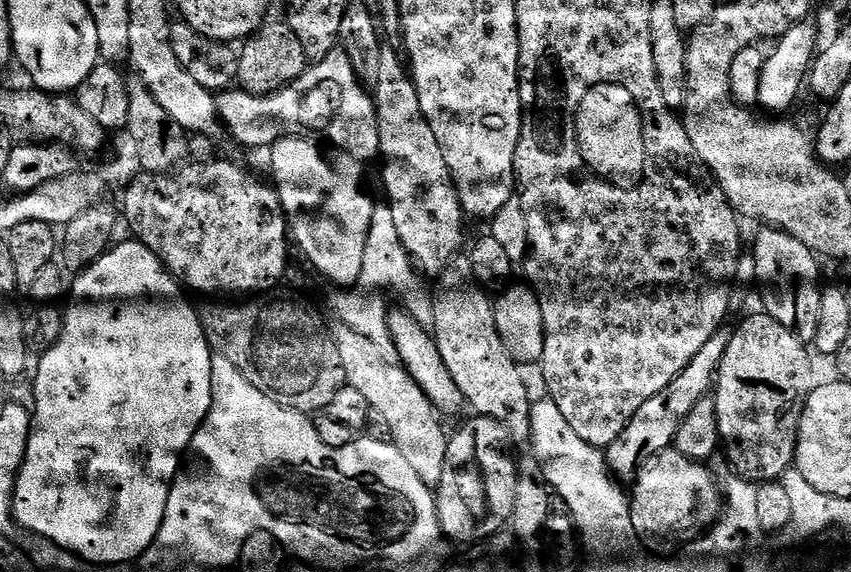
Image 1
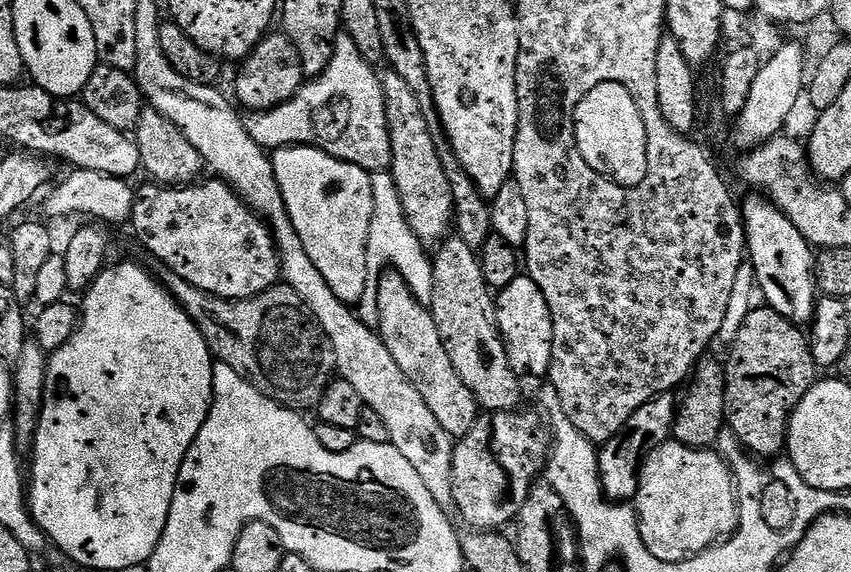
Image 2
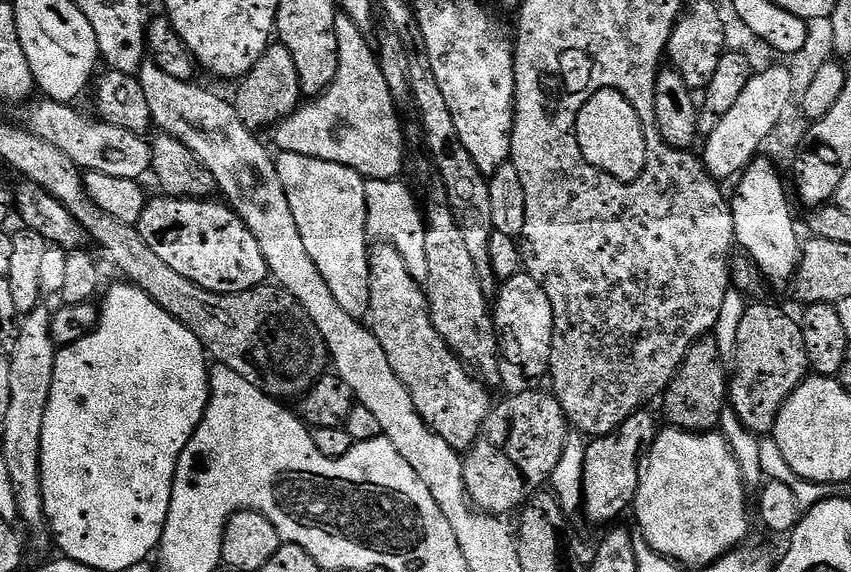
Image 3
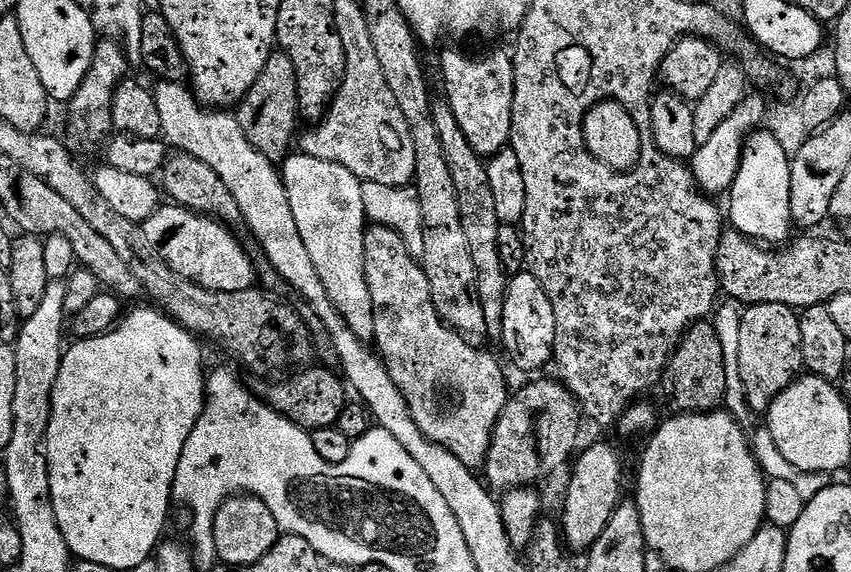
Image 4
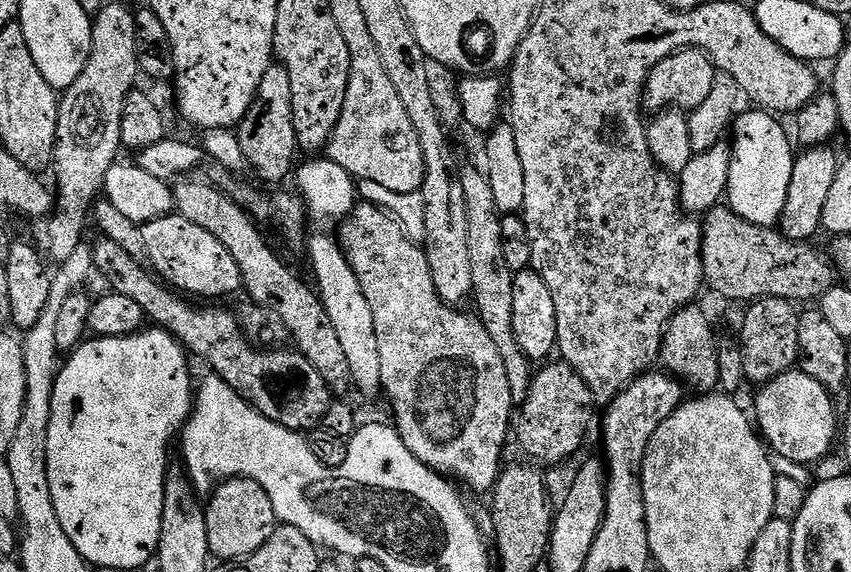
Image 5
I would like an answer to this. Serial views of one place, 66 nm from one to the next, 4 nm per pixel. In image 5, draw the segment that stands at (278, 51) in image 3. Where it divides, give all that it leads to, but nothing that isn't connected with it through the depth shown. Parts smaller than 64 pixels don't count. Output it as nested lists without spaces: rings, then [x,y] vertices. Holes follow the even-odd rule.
[[[273,62],[262,74],[262,86],[250,102],[250,110],[240,120],[238,135],[245,165],[253,168],[264,180],[284,180],[293,175],[297,167],[298,145],[294,130],[294,93],[290,87],[290,74],[279,64]]]

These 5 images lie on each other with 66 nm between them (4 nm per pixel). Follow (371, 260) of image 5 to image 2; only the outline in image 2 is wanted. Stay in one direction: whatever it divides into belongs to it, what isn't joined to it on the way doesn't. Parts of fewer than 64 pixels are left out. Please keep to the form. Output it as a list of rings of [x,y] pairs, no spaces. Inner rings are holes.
[[[385,271],[377,280],[380,281],[377,284],[375,281],[374,296],[376,292],[376,312],[380,315],[378,331],[386,350],[390,350],[394,362],[398,362],[398,370],[402,370],[406,378],[410,378],[414,390],[422,394],[422,399],[426,401],[426,406],[430,406],[434,418],[438,418],[442,430],[446,430],[453,438],[465,436],[474,426],[476,417],[481,415],[482,409],[470,392],[470,386],[466,386],[466,382],[458,378],[458,370],[454,370],[454,362],[450,362],[450,354],[446,354],[446,346],[442,346],[442,338],[438,338],[438,326],[434,326],[429,305],[423,304],[416,297],[398,271]]]

